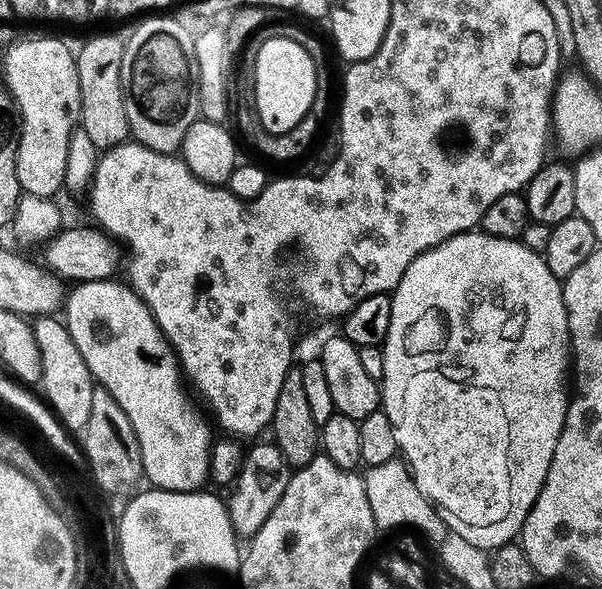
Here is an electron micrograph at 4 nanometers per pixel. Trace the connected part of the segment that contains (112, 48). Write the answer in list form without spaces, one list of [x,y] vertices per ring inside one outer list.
[[[103,32],[100,36],[89,37],[77,48],[75,65],[81,90],[79,124],[81,130],[89,134],[89,138],[93,138],[101,150],[115,148],[131,136],[129,118],[125,114],[125,94],[121,86],[121,58],[126,45],[124,33]]]

